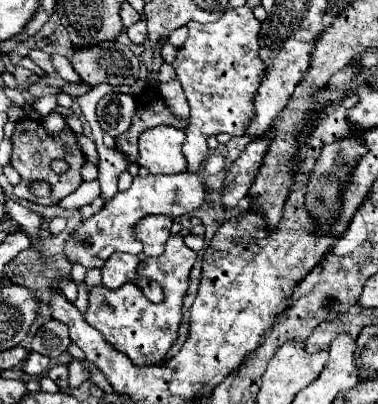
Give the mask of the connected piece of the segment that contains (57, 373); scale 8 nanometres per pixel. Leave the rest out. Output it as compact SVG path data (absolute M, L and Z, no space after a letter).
M53 366L53 370L49 370L49 378L59 386L59 388L67 388L67 366Z

